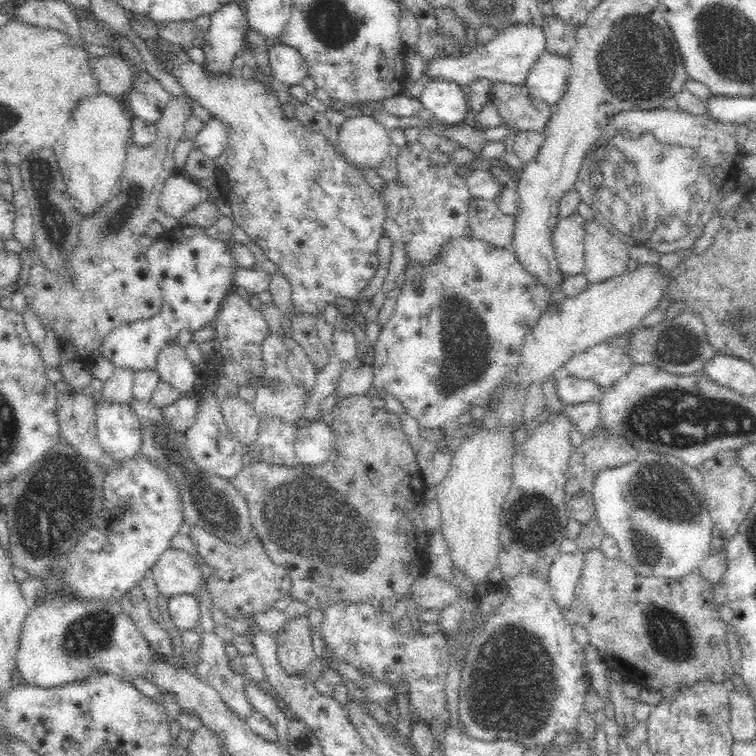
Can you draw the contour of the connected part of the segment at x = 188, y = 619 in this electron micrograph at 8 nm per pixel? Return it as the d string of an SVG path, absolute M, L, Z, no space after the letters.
M179 594L169 598L166 616L180 630L194 630L201 623L202 611L196 594Z

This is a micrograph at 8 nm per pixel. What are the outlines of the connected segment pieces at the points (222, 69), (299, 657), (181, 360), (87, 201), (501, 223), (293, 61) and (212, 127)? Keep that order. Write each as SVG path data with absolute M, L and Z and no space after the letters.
M238 2L221 5L211 16L201 49L204 52L204 64L200 71L208 79L230 79L232 62L236 54L247 46L248 27L243 6Z
M290 609L287 612L285 625L283 625L282 630L278 632L278 638L274 640L278 664L290 675L299 676L300 674L296 674L298 670L304 670L304 668L310 666L312 660L318 658L316 657L314 642L312 642L310 627L307 611L304 614L300 614L298 611L294 612L294 609Z
M177 344L160 354L156 371L159 381L168 384L176 394L179 392L182 396L191 396L196 391L199 372L194 370L185 350Z
M110 95L88 97L68 120L68 128L64 132L66 138L58 139L52 146L72 209L82 220L94 219L95 214L114 196L114 190L120 183L131 126L123 103Z
M471 196L467 209L466 224L472 237L497 247L510 247L515 233L515 220L500 212L493 200Z
M274 41L268 49L271 78L292 86L307 75L305 60L295 48Z
M212 117L195 136L194 146L206 156L217 159L229 143L229 132L224 122Z

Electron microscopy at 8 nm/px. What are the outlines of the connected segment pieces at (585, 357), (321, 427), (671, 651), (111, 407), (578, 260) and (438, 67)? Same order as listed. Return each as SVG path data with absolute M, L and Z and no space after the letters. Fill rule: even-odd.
M635 329L588 346L572 354L564 364L567 375L590 380L604 390L612 388L634 366L632 341Z
M310 421L306 426L296 427L295 435L296 462L304 467L320 465L332 455L335 436L332 427L326 422Z
M599 548L587 550L586 560L578 578L576 584L572 588L573 598L570 602L570 609L576 614L577 622L579 626L585 628L589 633L588 643L592 646L596 646L599 652L604 657L604 661L608 662L612 668L616 670L622 670L626 678L624 680L632 680L636 682L640 688L654 688L654 690L662 690L665 686L681 687L685 685L691 685L696 681L714 681L717 683L723 683L728 679L733 679L734 670L732 669L732 661L730 653L728 653L728 647L726 647L726 636L728 634L727 624L718 618L719 604L713 599L714 584L707 578L704 578L703 573L696 567L692 572L684 574L681 578L668 578L657 576L642 576L634 571L631 564L624 562L620 558L608 558Z
M102 403L96 409L99 441L113 460L122 461L141 452L143 425L130 404Z
M578 212L556 221L549 243L559 270L568 277L579 275L584 270L584 242L582 218Z
M512 22L496 29L494 38L482 44L477 42L474 48L467 47L458 58L442 58L429 62L429 78L442 78L466 88L472 82L486 78L491 84L505 83L524 85L529 70L536 64L541 54L546 51L547 38L540 24Z

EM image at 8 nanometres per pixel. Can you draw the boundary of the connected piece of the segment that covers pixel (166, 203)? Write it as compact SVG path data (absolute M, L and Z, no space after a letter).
M176 172L166 179L159 206L169 216L178 219L205 199L205 192L197 180Z

